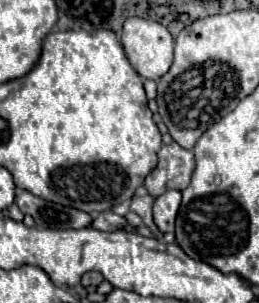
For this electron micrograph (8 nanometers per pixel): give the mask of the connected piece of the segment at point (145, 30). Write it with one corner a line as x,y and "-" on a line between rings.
128,17
122,29
122,45
130,65
144,79
160,79
172,65
174,37
170,31
142,17

